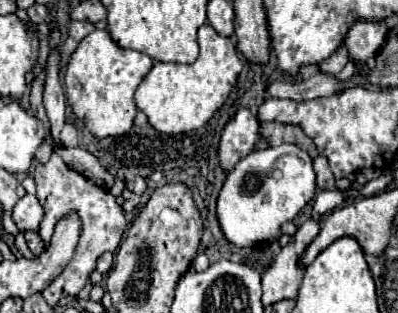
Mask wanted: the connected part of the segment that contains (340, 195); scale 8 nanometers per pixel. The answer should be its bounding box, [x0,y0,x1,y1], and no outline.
[313,189,347,214]

